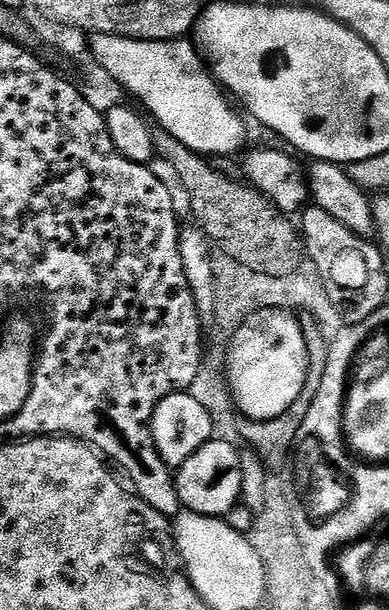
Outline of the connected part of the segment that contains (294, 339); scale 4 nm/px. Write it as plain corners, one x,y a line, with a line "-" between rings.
258,310
238,327
226,345
226,378
236,407
245,418
274,420
302,395
307,381
307,347
303,327
289,310

